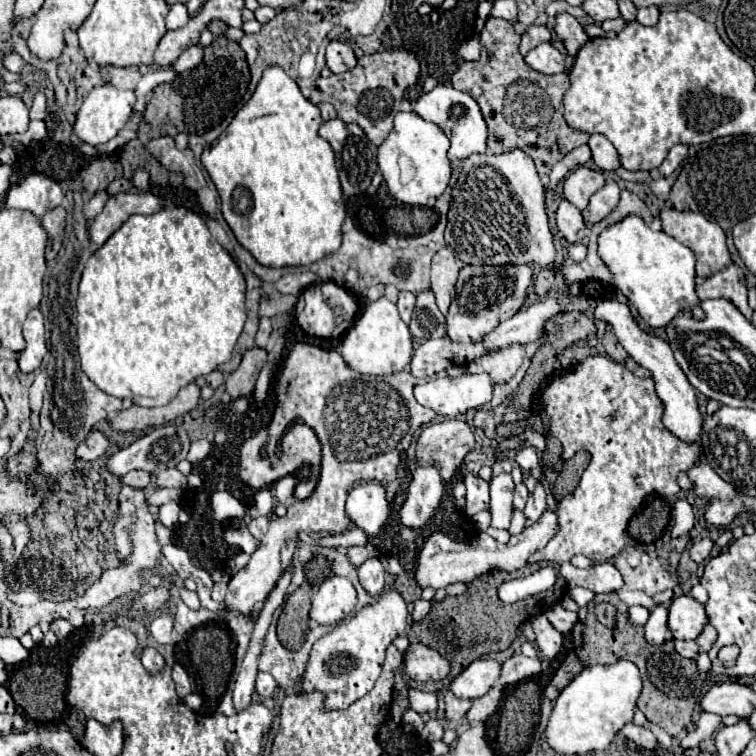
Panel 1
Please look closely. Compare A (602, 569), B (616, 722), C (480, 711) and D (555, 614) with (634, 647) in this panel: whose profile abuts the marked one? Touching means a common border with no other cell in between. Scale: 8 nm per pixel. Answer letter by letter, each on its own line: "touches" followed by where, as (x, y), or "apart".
A: touches (604, 593)
B: touches (631, 660)
C: apart
D: touches (573, 627)

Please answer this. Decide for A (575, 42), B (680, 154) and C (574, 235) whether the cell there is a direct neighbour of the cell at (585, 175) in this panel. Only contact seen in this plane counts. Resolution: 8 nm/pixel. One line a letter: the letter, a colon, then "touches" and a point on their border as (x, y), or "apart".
A: apart
B: apart
C: touches (573, 204)

